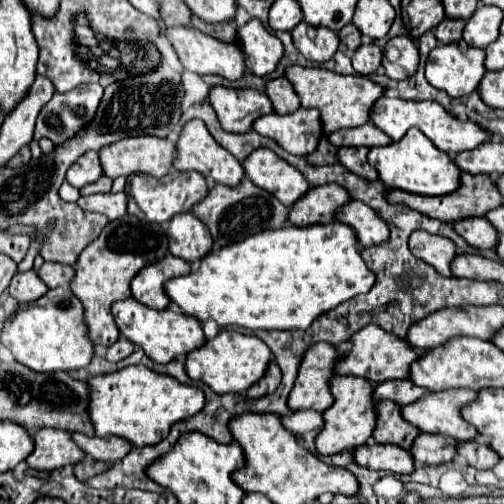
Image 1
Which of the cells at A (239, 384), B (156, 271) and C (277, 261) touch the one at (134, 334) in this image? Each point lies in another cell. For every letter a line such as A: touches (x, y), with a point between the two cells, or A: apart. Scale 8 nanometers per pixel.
A: touches (196, 348)
B: touches (148, 306)
C: touches (194, 317)

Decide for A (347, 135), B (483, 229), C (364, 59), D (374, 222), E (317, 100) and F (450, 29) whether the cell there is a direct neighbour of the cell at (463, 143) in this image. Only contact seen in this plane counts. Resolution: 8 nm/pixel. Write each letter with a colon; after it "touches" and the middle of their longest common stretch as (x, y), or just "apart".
A: touches (382, 130)
B: apart
C: apart
D: apart
E: touches (372, 107)
F: apart

